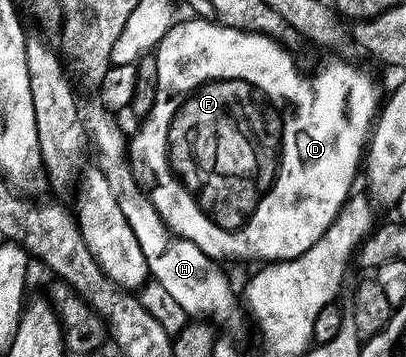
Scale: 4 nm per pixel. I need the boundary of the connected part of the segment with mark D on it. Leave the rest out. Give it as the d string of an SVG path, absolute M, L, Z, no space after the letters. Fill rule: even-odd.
M201 18L189 19L170 27L153 53L159 75L156 78L155 101L151 112L138 124L138 133L129 137L130 169L166 227L174 235L188 242L196 242L204 254L213 256L219 262L295 260L322 237L351 195L354 175L357 172L359 175L364 160L362 146L365 142L367 145L368 135L375 123L374 111L380 108L378 84L364 69L346 60L330 60L323 68L316 69L314 76L305 76L290 57L291 49L270 36L243 32L240 28L226 28ZM206 76L212 76L218 84L226 84L236 96L234 112L228 118L256 118L262 124L264 120L260 120L260 116L264 118L262 112L266 112L266 120L286 122L286 132L282 132L282 166L276 170L268 194L258 204L250 202L250 206L242 208L242 204L246 204L244 196L230 196L230 188L214 188L214 174L206 168L210 160L198 160L198 156L190 152L186 112L172 112L184 92Z

